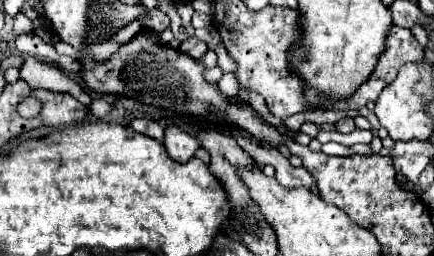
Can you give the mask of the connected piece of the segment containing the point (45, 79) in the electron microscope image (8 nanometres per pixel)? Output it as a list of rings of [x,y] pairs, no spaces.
[[[29,57],[29,59],[25,59],[19,73],[21,73],[21,79],[26,81],[32,90],[44,88],[51,89],[51,91],[67,91],[67,93],[75,95],[81,103],[85,103],[85,105],[91,103],[91,95],[87,99],[87,93],[60,68],[54,67],[52,64],[41,63],[41,61]]]

